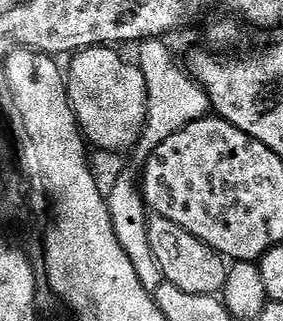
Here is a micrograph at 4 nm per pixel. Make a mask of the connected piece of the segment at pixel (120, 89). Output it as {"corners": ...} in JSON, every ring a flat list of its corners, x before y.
{"corners":[[114,46,86,47,84,51,74,52,70,60,71,68,65,71,67,81,67,96,71,108,75,110,75,119,79,122,79,130,83,132,84,140,92,148,100,147,103,151,123,151,134,148,143,125,147,122,147,82,143,71,134,62,122,59]]}

